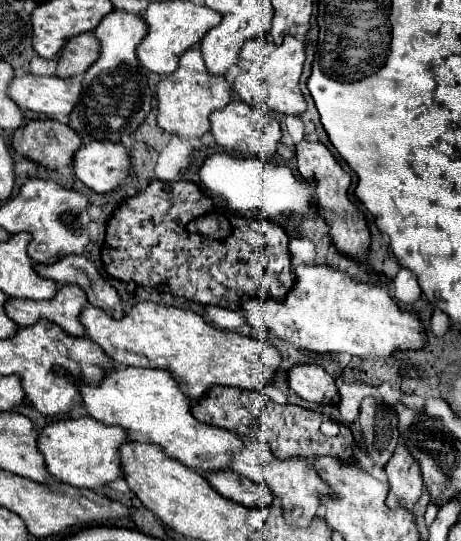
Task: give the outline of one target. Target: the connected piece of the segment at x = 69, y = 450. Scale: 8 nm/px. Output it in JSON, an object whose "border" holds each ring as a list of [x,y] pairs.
{"border":[[[93,417],[57,421],[39,433],[39,449],[45,457],[47,471],[63,483],[69,483],[73,487],[85,487],[85,489],[105,487],[111,481],[123,477],[119,449],[123,443],[131,443],[131,441],[133,439],[125,429],[103,425]]]}

